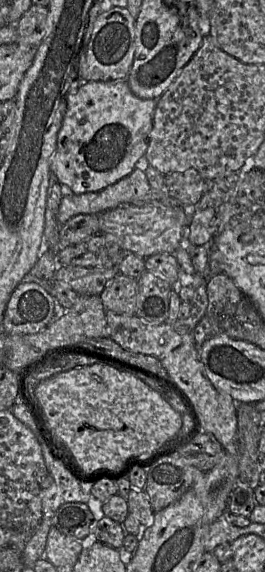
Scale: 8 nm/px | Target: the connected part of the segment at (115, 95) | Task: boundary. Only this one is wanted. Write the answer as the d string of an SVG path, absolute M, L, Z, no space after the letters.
M127 80L81 82L70 89L57 145L50 169L61 184L70 187L74 194L101 191L129 175L138 161L145 156L157 99L142 99L130 89Z

